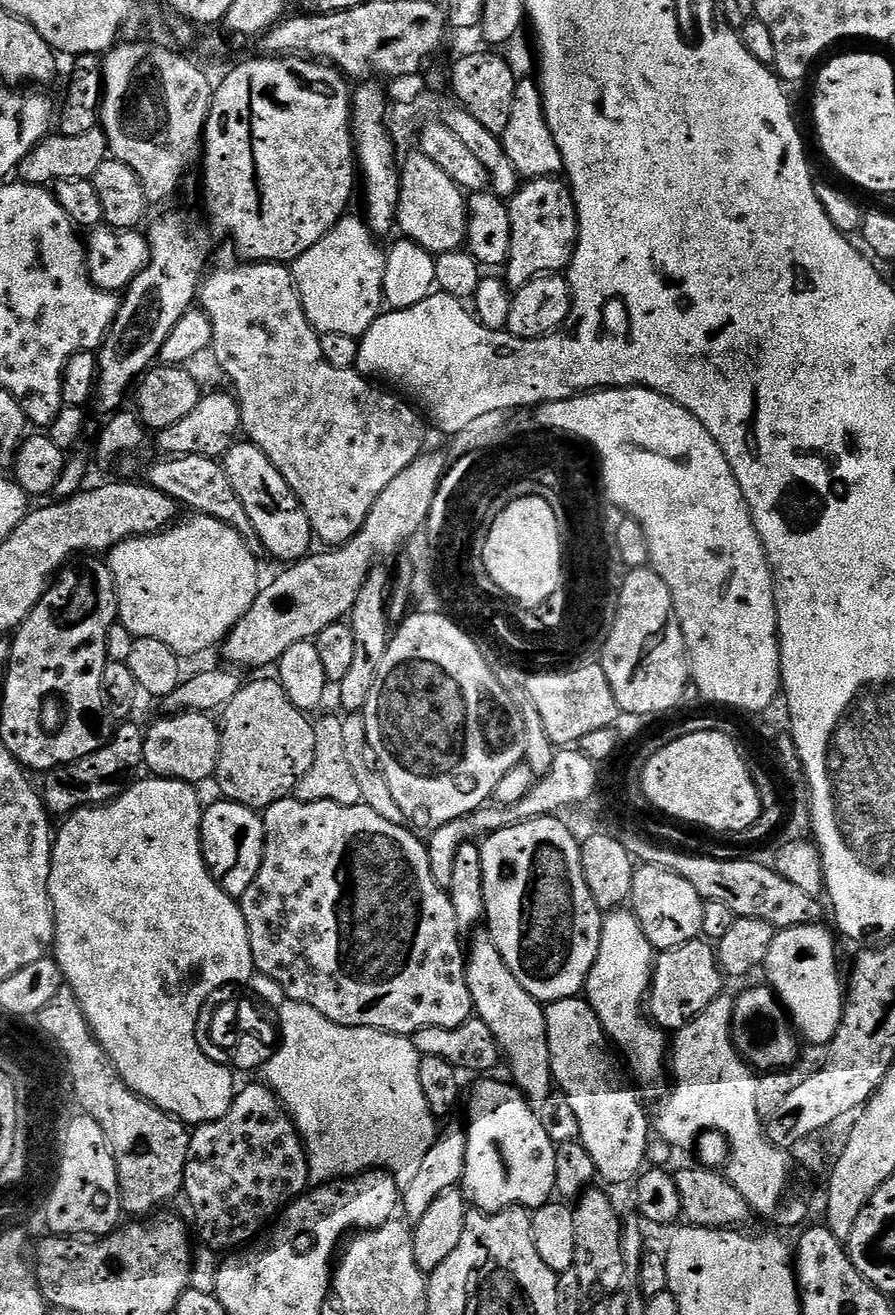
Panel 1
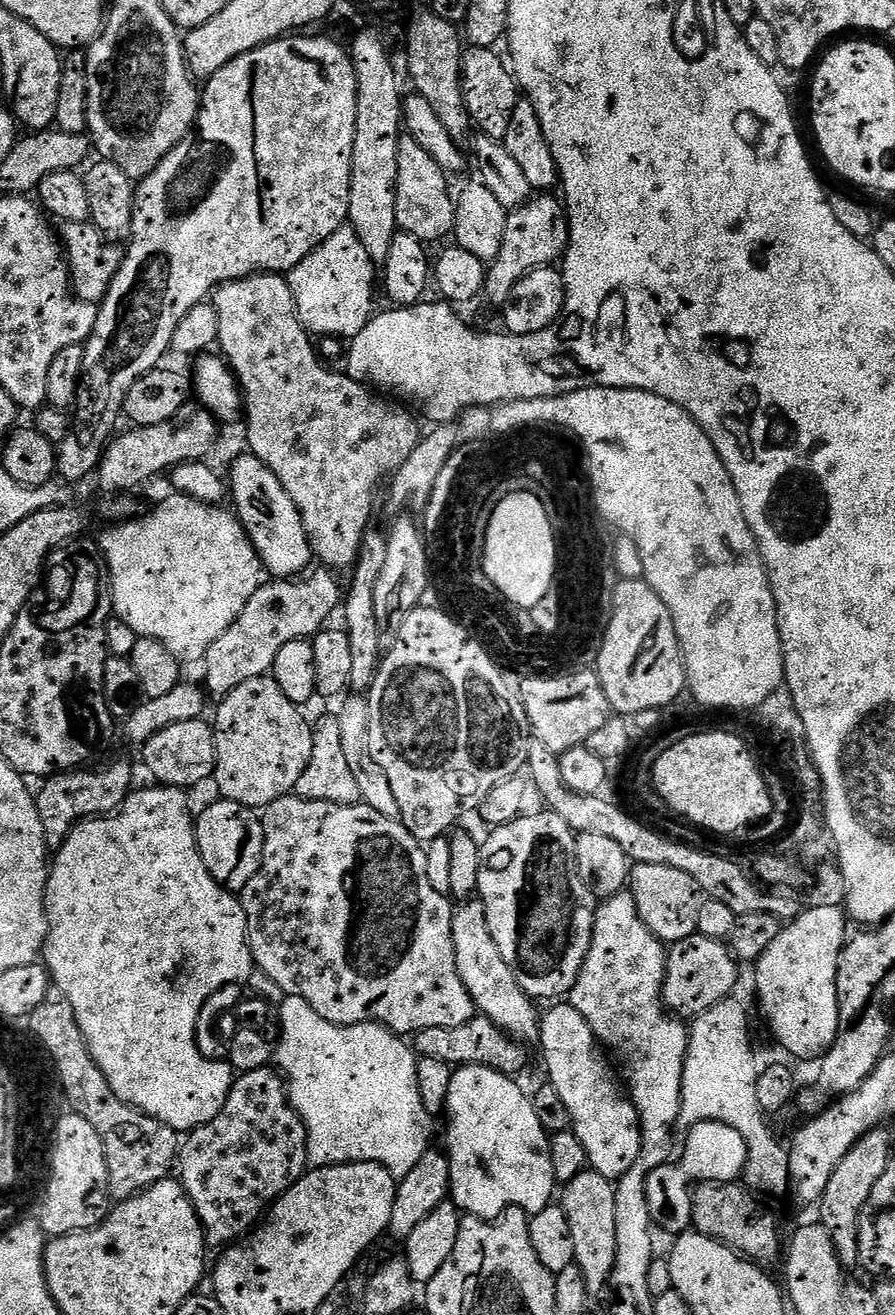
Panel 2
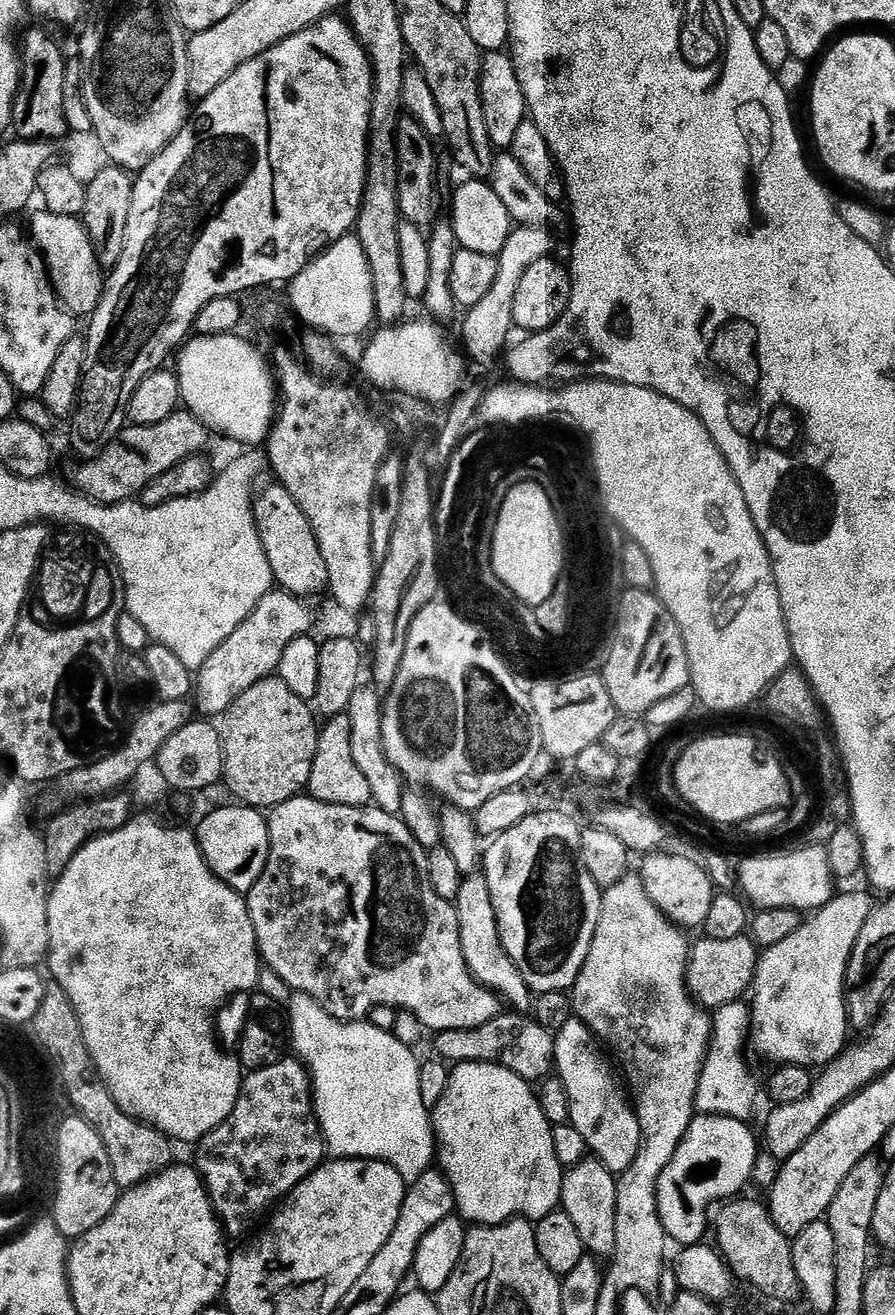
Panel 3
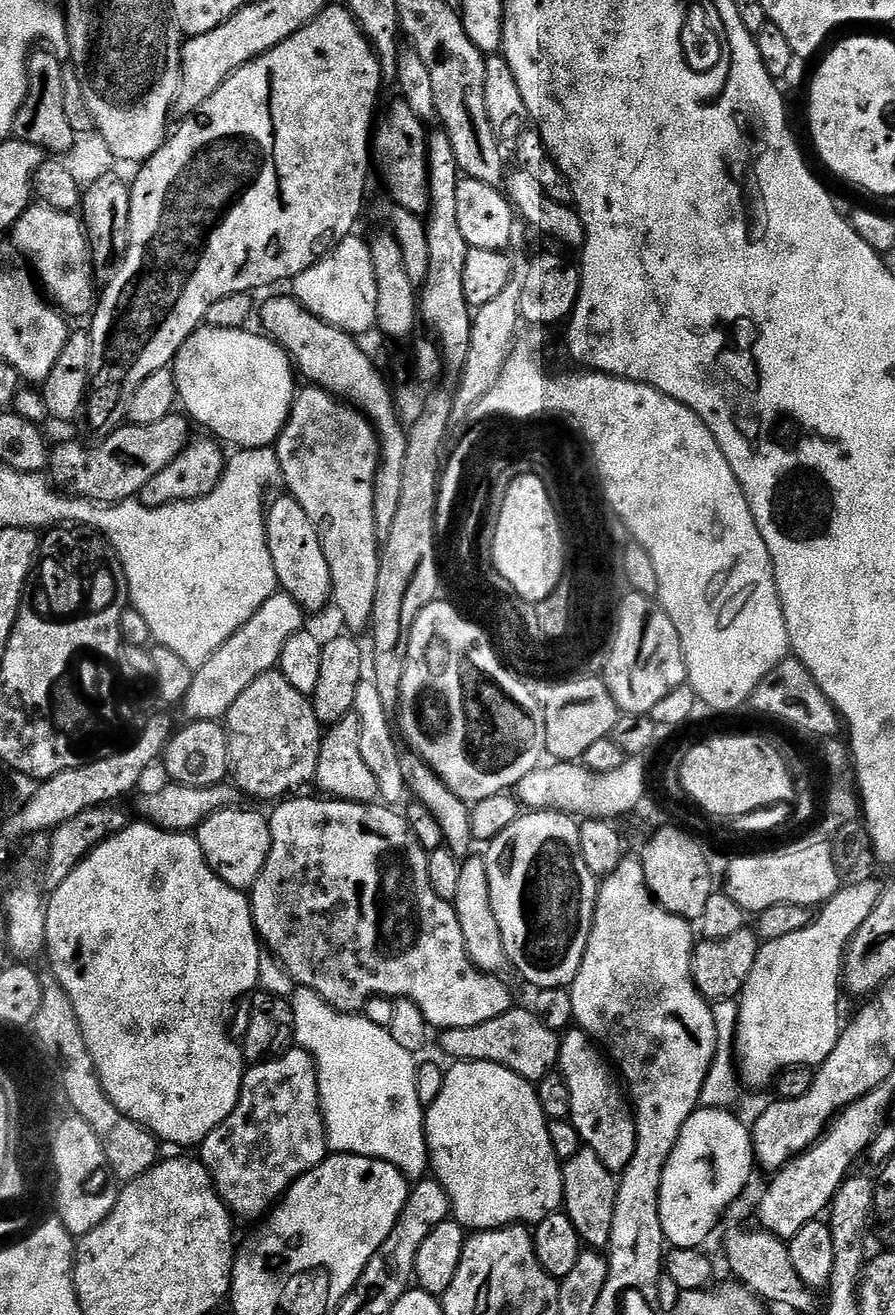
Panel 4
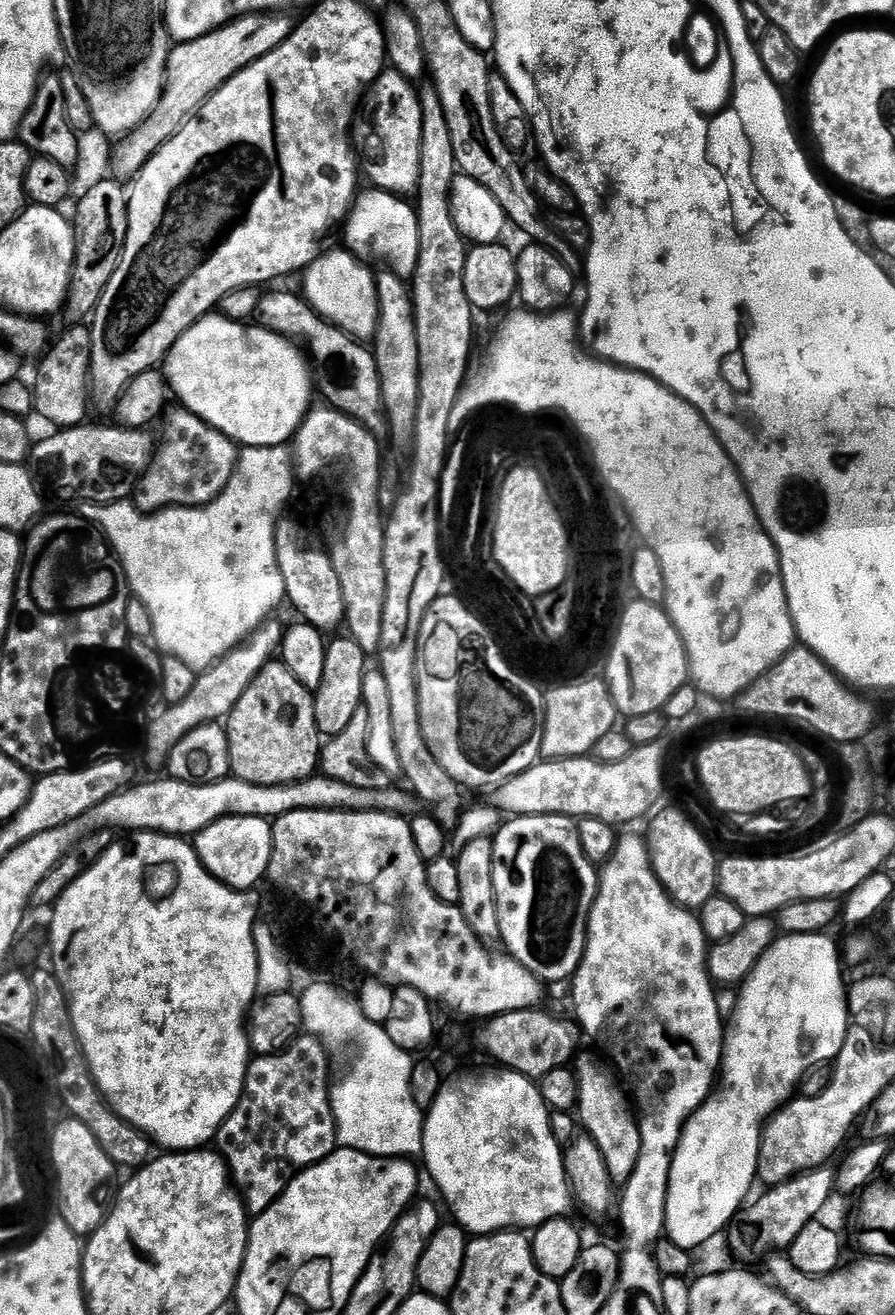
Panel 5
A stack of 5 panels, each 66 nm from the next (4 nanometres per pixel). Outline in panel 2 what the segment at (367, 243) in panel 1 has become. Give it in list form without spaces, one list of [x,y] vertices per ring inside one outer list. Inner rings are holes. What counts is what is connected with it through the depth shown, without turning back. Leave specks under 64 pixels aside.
[[[345,226],[287,273],[296,299],[296,313],[309,333],[351,338],[368,325],[374,315],[372,299],[376,296],[376,268],[372,264],[374,258],[362,246],[356,231]]]

